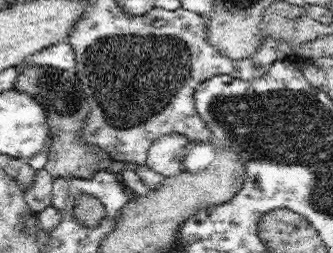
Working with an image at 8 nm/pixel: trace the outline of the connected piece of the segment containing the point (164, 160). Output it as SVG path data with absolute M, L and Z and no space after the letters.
M169 134L156 139L148 151L147 166L164 178L179 175L188 140L181 134Z

